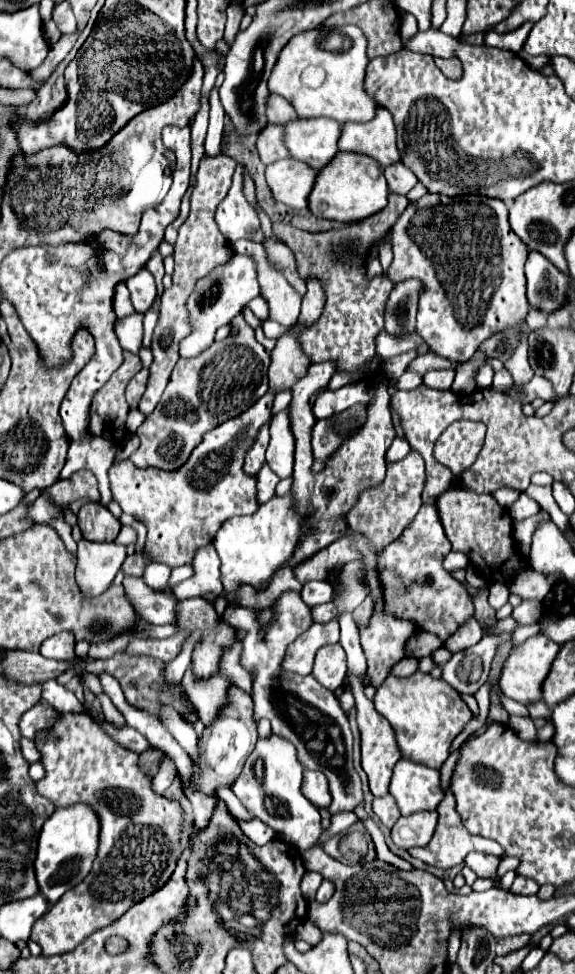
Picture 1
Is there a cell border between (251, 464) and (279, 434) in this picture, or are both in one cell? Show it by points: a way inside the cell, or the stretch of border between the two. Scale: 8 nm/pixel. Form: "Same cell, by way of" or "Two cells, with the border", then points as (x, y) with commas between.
Two cells, with the border (266, 464), (265, 454), (270, 440), (269, 424)

